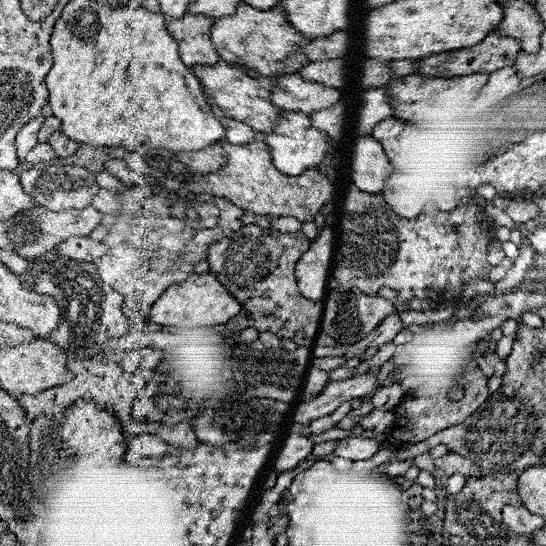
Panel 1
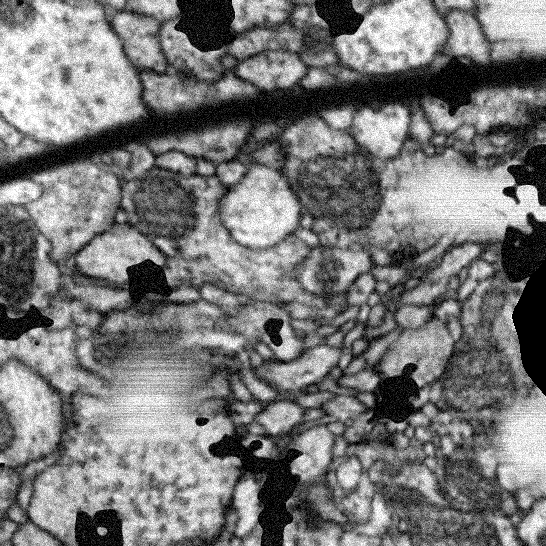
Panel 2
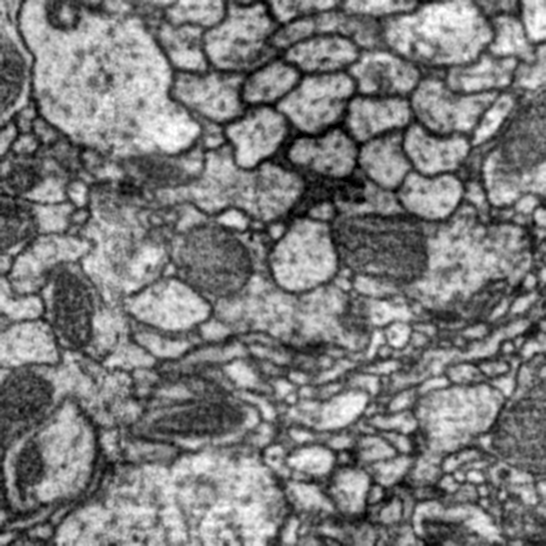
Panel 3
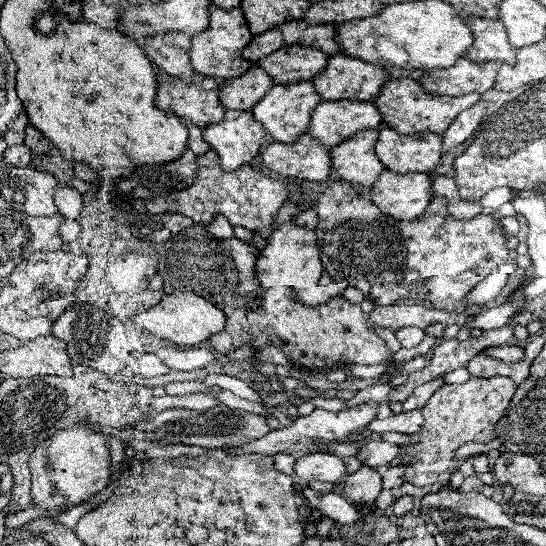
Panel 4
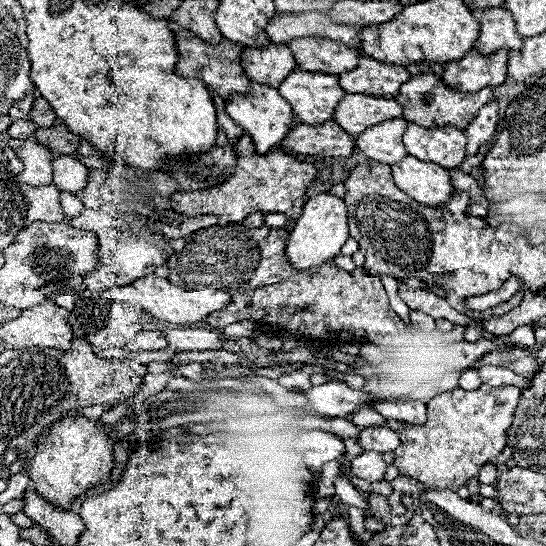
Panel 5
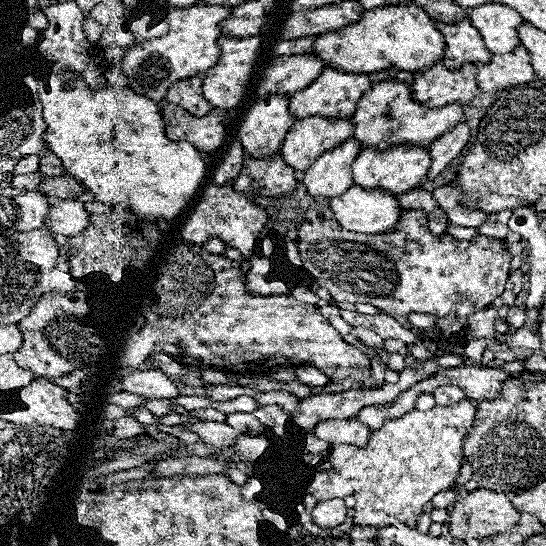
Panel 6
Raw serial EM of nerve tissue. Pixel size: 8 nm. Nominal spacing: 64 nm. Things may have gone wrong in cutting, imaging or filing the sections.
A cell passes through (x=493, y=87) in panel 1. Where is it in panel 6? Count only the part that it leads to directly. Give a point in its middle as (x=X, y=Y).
(x=448, y=148)

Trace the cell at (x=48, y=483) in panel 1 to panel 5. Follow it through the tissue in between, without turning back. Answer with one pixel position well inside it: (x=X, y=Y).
(x=76, y=457)

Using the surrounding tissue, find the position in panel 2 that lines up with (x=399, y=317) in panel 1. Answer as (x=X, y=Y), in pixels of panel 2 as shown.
(x=373, y=272)

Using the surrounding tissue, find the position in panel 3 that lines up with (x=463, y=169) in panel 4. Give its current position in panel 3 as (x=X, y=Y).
(x=492, y=172)

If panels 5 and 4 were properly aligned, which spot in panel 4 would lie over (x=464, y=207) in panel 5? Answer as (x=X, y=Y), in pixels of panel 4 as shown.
(x=439, y=208)

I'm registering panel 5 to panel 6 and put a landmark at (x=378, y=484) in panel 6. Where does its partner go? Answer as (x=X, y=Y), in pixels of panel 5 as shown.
(x=433, y=455)

